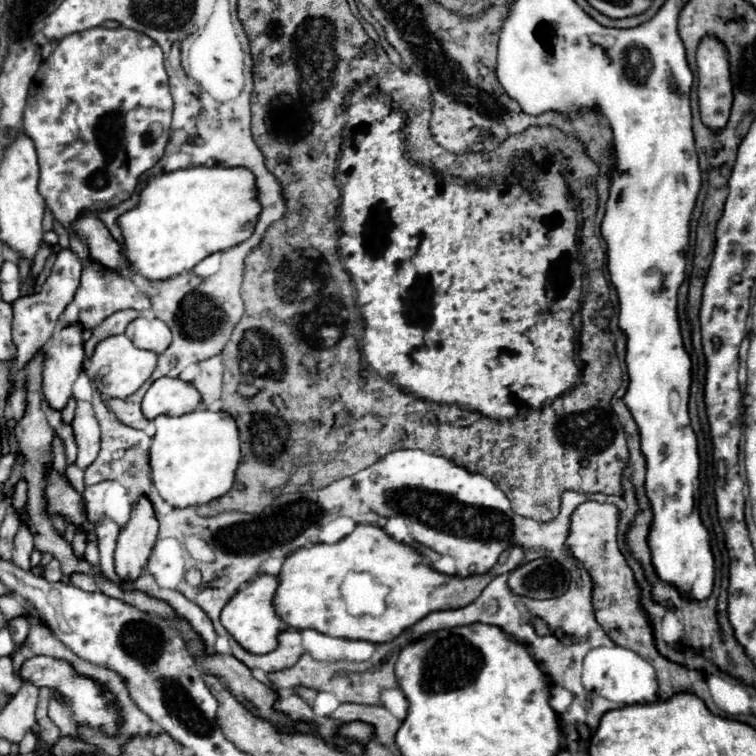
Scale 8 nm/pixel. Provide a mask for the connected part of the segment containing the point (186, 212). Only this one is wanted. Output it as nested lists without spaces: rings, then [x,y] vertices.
[[[197,166],[149,176],[135,208],[117,218],[131,270],[147,280],[165,280],[191,270],[205,256],[227,250],[253,234],[261,212],[255,176],[247,168]]]

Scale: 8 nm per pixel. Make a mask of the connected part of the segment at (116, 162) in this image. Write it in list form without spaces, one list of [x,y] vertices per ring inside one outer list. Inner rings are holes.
[[[91,28],[85,32],[77,32],[77,34],[69,34],[65,36],[65,40],[61,40],[57,44],[57,48],[51,52],[51,56],[47,60],[43,60],[31,88],[29,88],[29,98],[27,98],[27,108],[25,108],[25,126],[23,126],[23,134],[29,136],[35,144],[37,150],[37,158],[39,158],[39,168],[41,168],[41,178],[39,178],[39,192],[45,198],[47,208],[53,212],[53,216],[71,230],[73,220],[85,212],[101,212],[101,210],[109,210],[113,206],[117,206],[119,202],[127,200],[135,186],[137,186],[137,178],[141,174],[145,174],[151,166],[155,166],[155,162],[163,156],[163,150],[167,146],[169,134],[171,134],[171,110],[173,110],[173,100],[169,94],[169,82],[167,82],[167,72],[163,66],[163,52],[161,48],[145,34],[141,32],[133,32],[133,30],[125,30],[125,28]]]

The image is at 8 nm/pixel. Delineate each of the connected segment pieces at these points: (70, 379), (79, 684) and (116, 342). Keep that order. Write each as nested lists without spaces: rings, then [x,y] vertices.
[[[79,324],[59,328],[55,342],[45,350],[43,394],[53,410],[63,410],[71,398],[71,386],[83,370],[83,328]]]
[[[33,656],[29,660],[25,660],[19,668],[19,676],[21,680],[29,680],[35,686],[49,686],[53,688],[53,696],[55,698],[69,698],[71,700],[71,708],[73,708],[73,720],[77,724],[89,724],[93,728],[103,728],[107,734],[115,734],[117,732],[117,720],[119,720],[119,710],[113,706],[113,696],[109,692],[99,692],[99,684],[75,674],[73,666],[55,658],[47,658],[47,656]]]
[[[117,334],[117,336],[109,336],[109,338],[101,340],[95,346],[95,352],[89,358],[85,372],[95,382],[97,390],[101,392],[103,398],[107,398],[107,396],[109,398],[127,398],[153,374],[155,364],[157,364],[157,354],[135,348],[133,342],[125,334]]]

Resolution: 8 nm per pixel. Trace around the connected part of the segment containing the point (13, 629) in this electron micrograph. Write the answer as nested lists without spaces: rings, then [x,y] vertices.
[[[25,618],[9,620],[9,632],[11,632],[11,638],[15,644],[23,644],[29,634],[29,620],[25,620]]]

